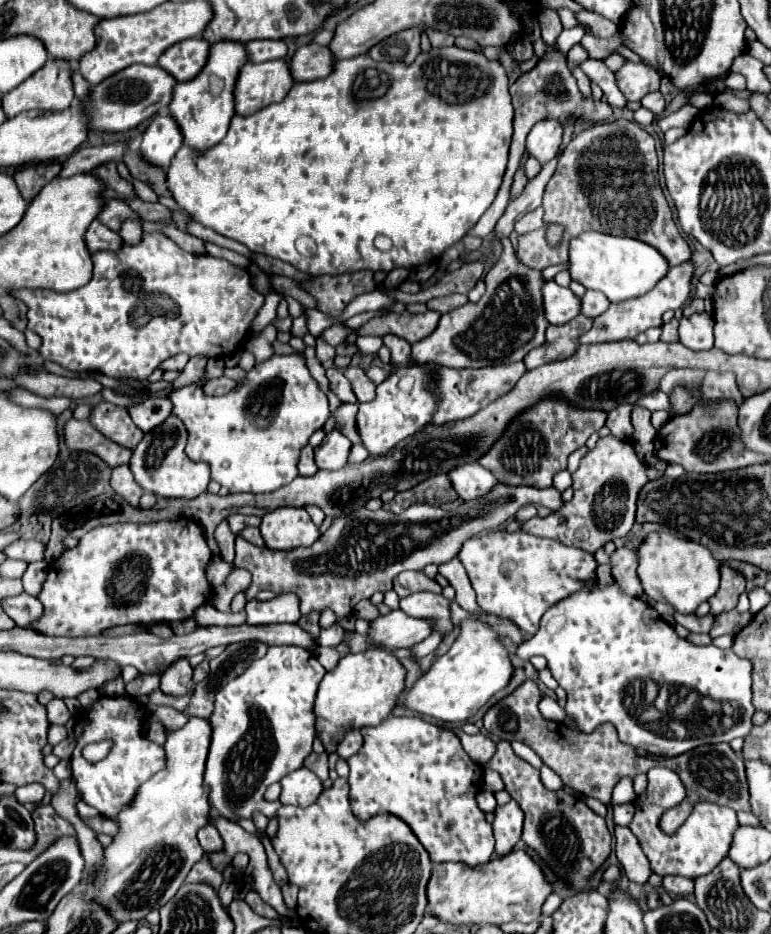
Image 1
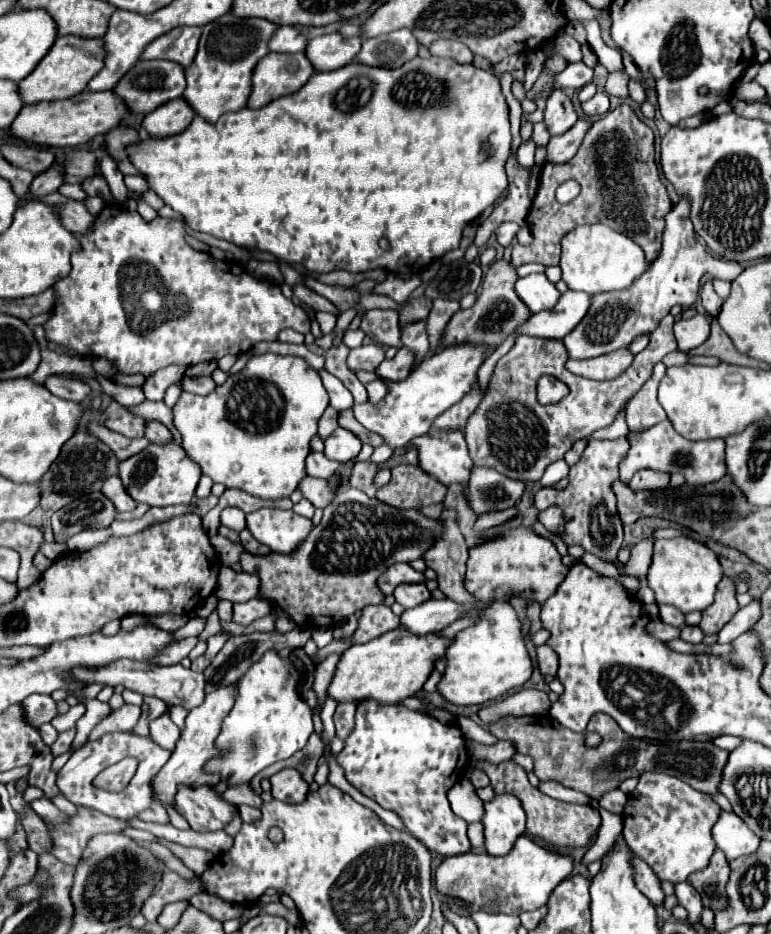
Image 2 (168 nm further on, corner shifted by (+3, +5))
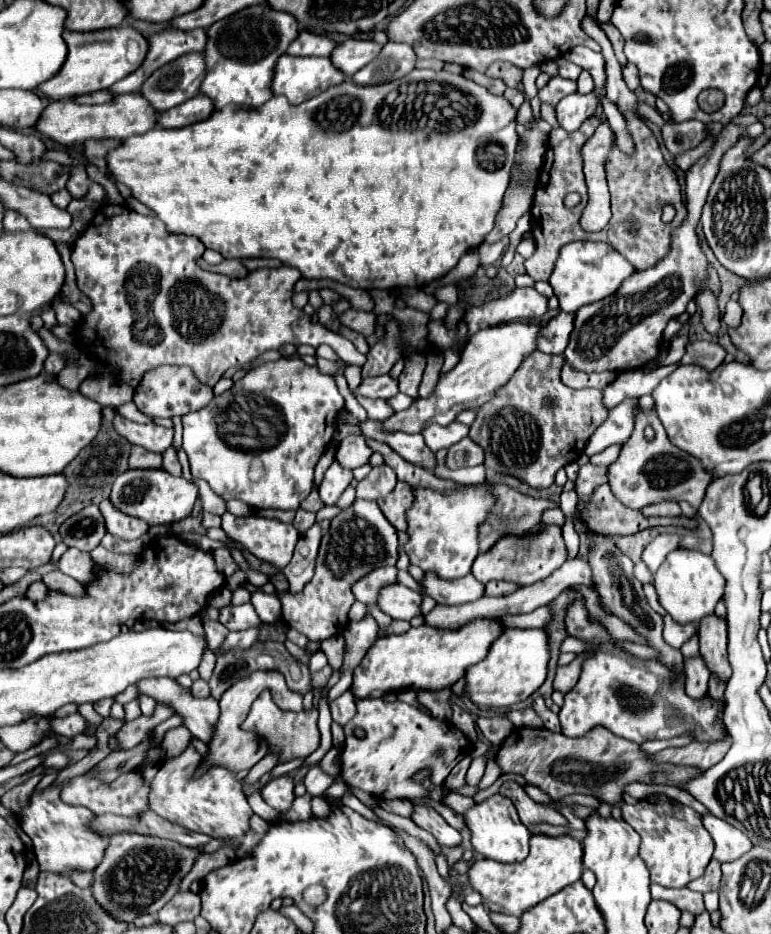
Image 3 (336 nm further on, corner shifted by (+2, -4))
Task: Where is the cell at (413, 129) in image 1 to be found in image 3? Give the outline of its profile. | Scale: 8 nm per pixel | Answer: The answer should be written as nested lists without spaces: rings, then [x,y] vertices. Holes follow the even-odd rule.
[[[413,70],[403,80],[393,80],[377,86],[359,86],[353,80],[345,80],[331,86],[321,96],[315,96],[297,106],[289,104],[285,96],[273,96],[261,108],[245,110],[233,104],[225,106],[221,110],[215,110],[207,120],[185,126],[181,130],[153,128],[147,134],[127,138],[119,148],[109,152],[105,172],[115,174],[119,182],[127,184],[133,196],[149,206],[165,222],[169,232],[197,236],[205,244],[205,248],[219,252],[223,258],[277,258],[285,266],[297,268],[303,278],[329,278],[363,290],[395,290],[403,286],[423,288],[425,284],[453,270],[459,258],[467,250],[477,248],[485,240],[487,232],[491,232],[509,184],[509,172],[519,140],[515,132],[515,114],[517,110],[503,96],[493,96],[487,88],[475,84],[473,80],[467,80],[461,74],[451,74],[447,70]],[[451,88],[459,90],[465,98],[471,96],[475,100],[477,112],[451,112],[451,100],[447,96]],[[341,96],[353,96],[359,106],[339,106]]]

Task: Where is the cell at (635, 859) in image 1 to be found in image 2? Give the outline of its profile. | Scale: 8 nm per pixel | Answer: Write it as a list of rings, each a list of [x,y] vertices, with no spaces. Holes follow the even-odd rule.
[[[634,857],[634,877],[636,877],[636,887],[650,899],[650,903],[664,905],[664,891],[660,885],[660,879],[654,875],[654,871],[638,857]]]

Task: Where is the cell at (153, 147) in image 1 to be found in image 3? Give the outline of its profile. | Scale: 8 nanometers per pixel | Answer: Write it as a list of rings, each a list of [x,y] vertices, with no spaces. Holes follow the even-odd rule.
[[[199,94],[183,104],[179,108],[171,108],[169,112],[163,112],[157,116],[157,128],[183,128],[191,126],[195,122],[201,122],[213,114],[213,104],[207,96]]]

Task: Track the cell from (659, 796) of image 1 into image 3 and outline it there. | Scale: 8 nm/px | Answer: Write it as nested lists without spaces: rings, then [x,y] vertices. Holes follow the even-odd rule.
[[[649,794],[637,804],[623,804],[623,820],[641,836],[639,856],[643,858],[651,882],[663,888],[685,888],[691,880],[703,876],[713,856],[713,840],[693,808],[671,800],[665,794]]]

